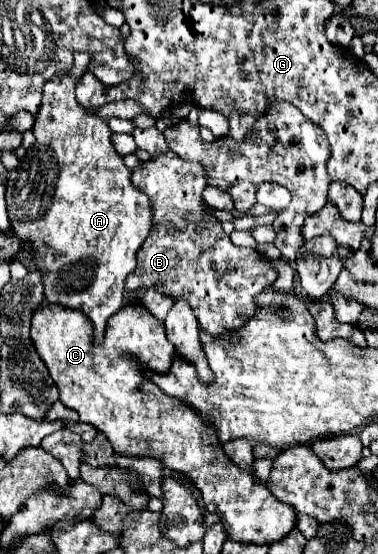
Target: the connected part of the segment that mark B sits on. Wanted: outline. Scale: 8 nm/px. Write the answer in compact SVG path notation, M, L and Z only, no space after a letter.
M166 151L160 157L140 163L132 173L132 183L148 195L154 207L154 225L148 239L138 251L138 265L134 273L128 275L126 289L130 293L142 293L154 287L156 291L170 295L172 299L188 299L200 327L204 327L204 331L208 331L210 335L222 335L224 331L242 327L242 323L252 317L252 311L256 311L254 297L276 281L276 271L256 249L236 247L222 231L222 223L202 209L202 191L206 187L204 169L200 169L198 163L184 161L172 151Z

